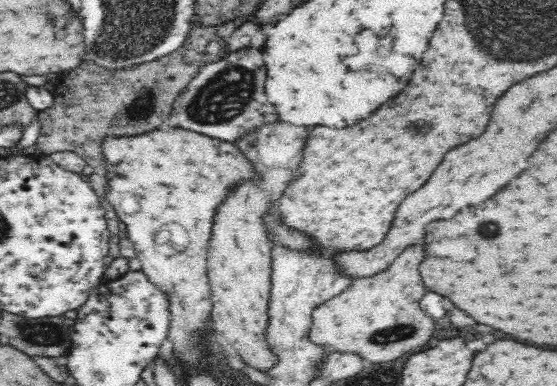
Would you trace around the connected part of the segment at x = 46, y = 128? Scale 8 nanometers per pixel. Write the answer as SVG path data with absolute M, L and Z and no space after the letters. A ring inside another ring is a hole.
M194 21L187 42L174 54L152 61L133 69L109 71L83 62L79 68L58 75L49 90L55 96L49 110L37 112L41 133L34 145L40 154L71 151L85 159L93 168L89 175L89 186L96 196L106 199L107 159L104 155L105 137L133 137L145 134L147 130L165 127L173 103L185 90L203 63L225 58L228 53L225 38L219 37L215 27ZM219 44L223 48L217 57L207 52L205 46Z

